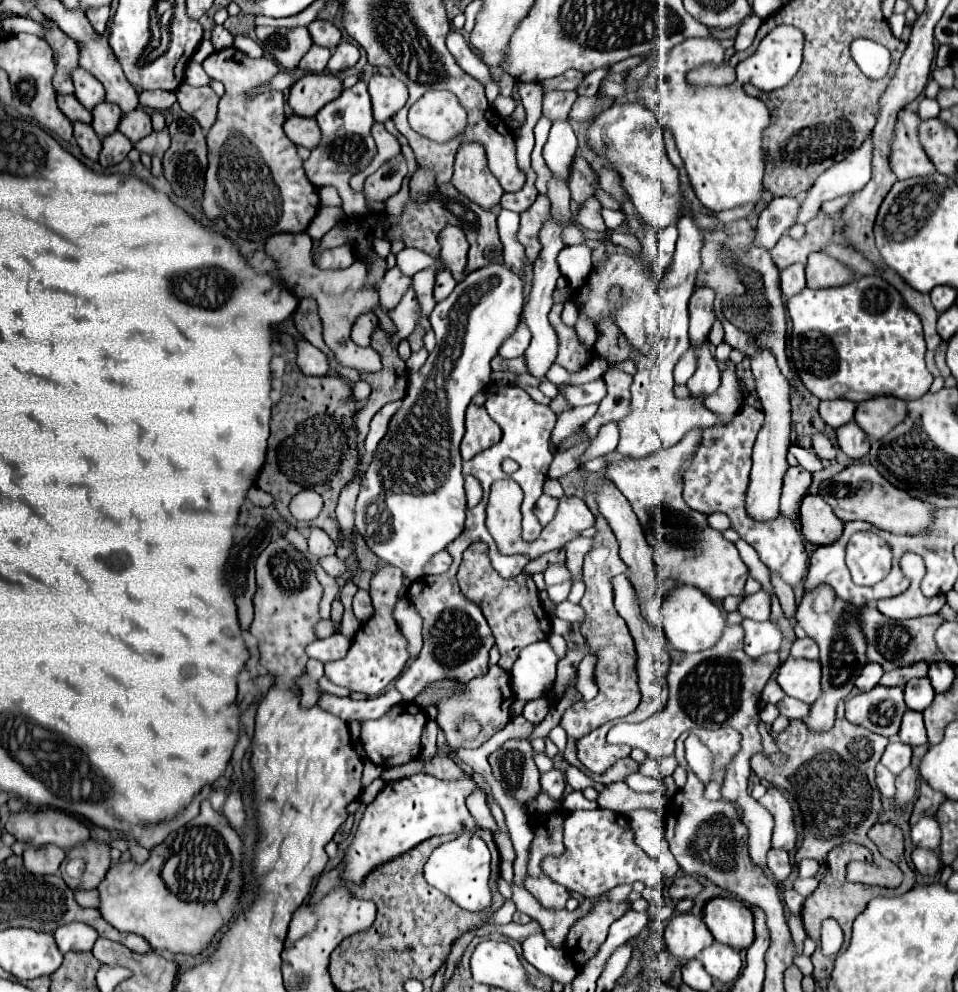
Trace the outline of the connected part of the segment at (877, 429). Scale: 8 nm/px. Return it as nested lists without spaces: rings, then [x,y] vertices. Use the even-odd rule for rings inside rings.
[[[875,397],[855,409],[855,423],[871,437],[881,439],[907,415],[907,405],[897,397]]]

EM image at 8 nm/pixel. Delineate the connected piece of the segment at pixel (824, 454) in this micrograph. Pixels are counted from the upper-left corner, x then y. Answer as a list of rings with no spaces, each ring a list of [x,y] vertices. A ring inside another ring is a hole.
[[[815,433],[813,435],[813,451],[821,457],[821,459],[835,459],[837,451],[831,445],[831,441],[823,435],[823,433]]]

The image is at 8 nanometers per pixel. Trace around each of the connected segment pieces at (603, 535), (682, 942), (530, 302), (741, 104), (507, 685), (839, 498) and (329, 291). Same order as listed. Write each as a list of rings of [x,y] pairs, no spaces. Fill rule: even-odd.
[[[597,515],[595,517],[595,525],[597,529],[595,537],[593,537],[593,547],[591,551],[585,555],[585,563],[583,563],[583,581],[587,585],[585,595],[581,599],[581,607],[585,609],[585,621],[581,625],[581,633],[587,639],[587,647],[591,653],[595,653],[599,657],[597,667],[595,667],[595,681],[599,685],[599,693],[595,699],[591,699],[589,703],[575,703],[571,705],[571,709],[567,709],[561,717],[561,727],[567,731],[569,739],[567,739],[567,749],[565,749],[565,759],[579,767],[581,771],[585,771],[587,777],[591,777],[595,783],[613,783],[613,781],[623,781],[627,775],[635,773],[639,769],[639,763],[635,763],[631,757],[618,760],[611,768],[607,769],[603,775],[595,775],[593,771],[587,771],[579,759],[577,759],[577,741],[591,733],[593,729],[601,727],[607,721],[613,721],[617,717],[625,717],[631,711],[635,711],[635,707],[641,701],[639,695],[639,687],[637,687],[637,673],[635,673],[635,647],[633,647],[633,639],[631,633],[627,629],[627,623],[623,621],[623,617],[615,611],[613,607],[613,589],[611,589],[611,577],[627,571],[627,565],[621,561],[619,557],[619,545],[615,541],[615,535],[611,531],[611,527],[607,525],[607,521]]]
[[[679,913],[673,915],[665,925],[665,943],[671,955],[681,961],[689,961],[713,943],[713,935],[701,917]]]
[[[549,217],[545,221],[545,227],[541,229],[539,233],[539,241],[543,245],[541,253],[539,253],[539,259],[535,261],[533,265],[533,285],[531,285],[531,293],[529,293],[529,299],[527,299],[527,305],[525,305],[525,311],[523,311],[523,319],[525,319],[525,325],[529,327],[531,331],[531,345],[529,349],[525,351],[525,363],[527,363],[527,371],[529,375],[541,379],[545,377],[547,369],[553,365],[555,357],[557,357],[557,349],[559,349],[559,339],[557,339],[557,333],[555,329],[551,327],[547,315],[549,315],[549,309],[553,305],[553,291],[555,291],[555,281],[557,277],[561,275],[559,273],[559,267],[557,267],[557,253],[565,247],[563,241],[561,241],[561,231],[563,227],[571,223],[571,221],[563,221],[563,219],[555,219],[555,217]]]
[[[687,39],[669,51],[667,61],[653,65],[641,81],[631,81],[627,75],[625,85],[635,91],[637,103],[651,109],[671,131],[695,195],[709,211],[717,213],[761,199],[765,171],[761,137],[771,115],[767,105],[747,95],[739,83],[705,87],[689,83],[687,73],[703,63],[723,63],[723,49],[713,39]]]
[[[493,665],[489,667],[489,671],[481,677],[475,677],[467,683],[463,683],[463,689],[459,689],[459,681],[453,681],[453,679],[443,679],[439,683],[429,683],[425,689],[431,689],[431,687],[439,687],[439,689],[445,689],[447,695],[443,699],[439,699],[435,703],[437,707],[437,725],[443,729],[445,733],[445,739],[447,739],[447,745],[449,749],[453,751],[455,747],[467,747],[467,749],[477,749],[479,745],[483,745],[489,737],[493,737],[497,731],[501,731],[507,723],[509,723],[509,705],[513,703],[513,691],[511,691],[511,679],[509,679],[509,673],[503,671],[499,665]],[[463,715],[471,715],[475,717],[479,723],[481,723],[481,733],[477,739],[473,741],[467,741],[459,731],[457,731],[457,723]]]
[[[853,463],[847,469],[843,469],[841,473],[837,473],[835,477],[821,481],[819,495],[831,505],[831,509],[835,511],[835,515],[841,521],[861,519],[861,521],[869,521],[881,529],[887,529],[891,533],[899,533],[899,535],[903,535],[903,533],[917,535],[917,533],[925,531],[931,525],[933,511],[935,511],[935,507],[931,507],[929,503],[911,499],[905,491],[893,487],[869,463]]]
[[[279,233],[267,239],[265,253],[275,261],[279,271],[279,283],[291,289],[299,299],[311,297],[319,305],[319,317],[323,321],[323,339],[327,347],[333,351],[335,359],[343,367],[351,367],[357,371],[375,373],[382,369],[379,354],[371,347],[362,348],[355,345],[349,337],[353,321],[367,311],[373,311],[379,305],[377,289],[365,285],[367,269],[363,261],[355,261],[347,269],[319,269],[311,259],[311,237],[307,233]]]

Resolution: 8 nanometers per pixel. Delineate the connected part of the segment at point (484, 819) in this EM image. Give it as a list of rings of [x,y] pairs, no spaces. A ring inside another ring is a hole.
[[[481,787],[467,799],[467,807],[469,807],[469,813],[473,815],[473,819],[477,821],[479,827],[489,829],[491,833],[497,831],[497,823],[493,821],[491,813],[489,813],[489,807],[487,807],[487,801],[485,801],[485,791]]]

